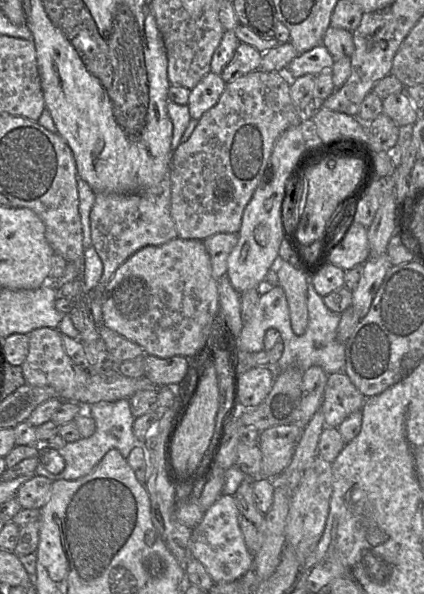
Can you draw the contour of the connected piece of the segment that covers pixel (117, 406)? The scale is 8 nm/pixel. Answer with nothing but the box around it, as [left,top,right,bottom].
[35,399,138,481]

